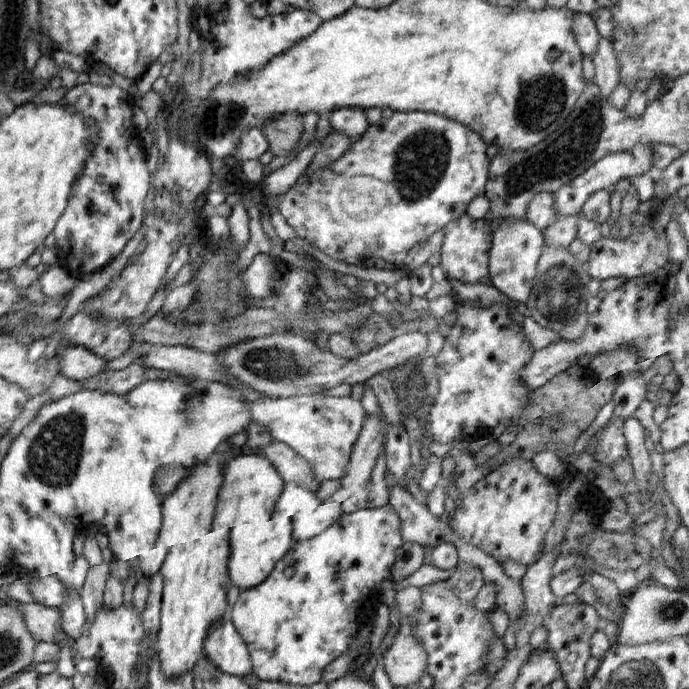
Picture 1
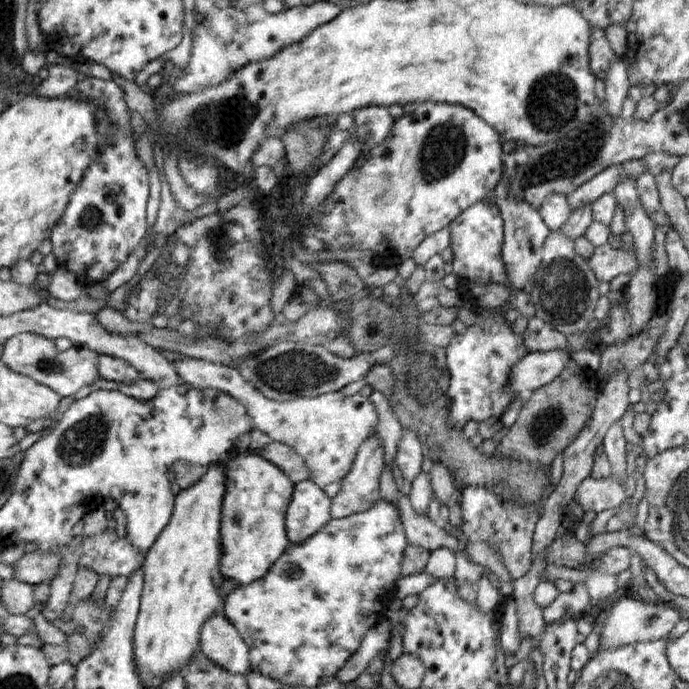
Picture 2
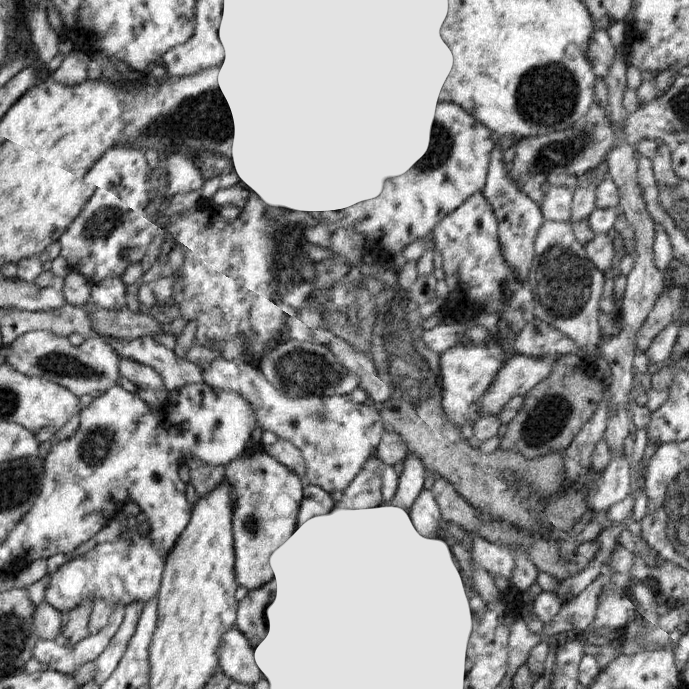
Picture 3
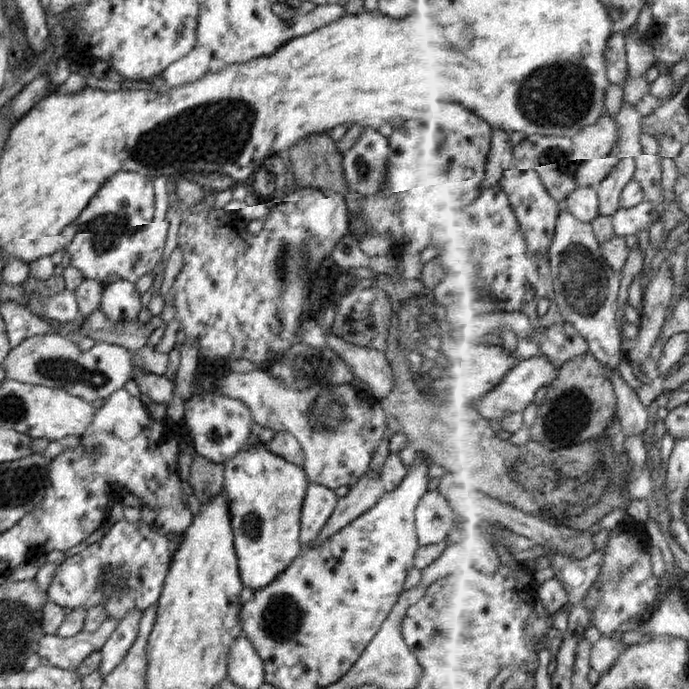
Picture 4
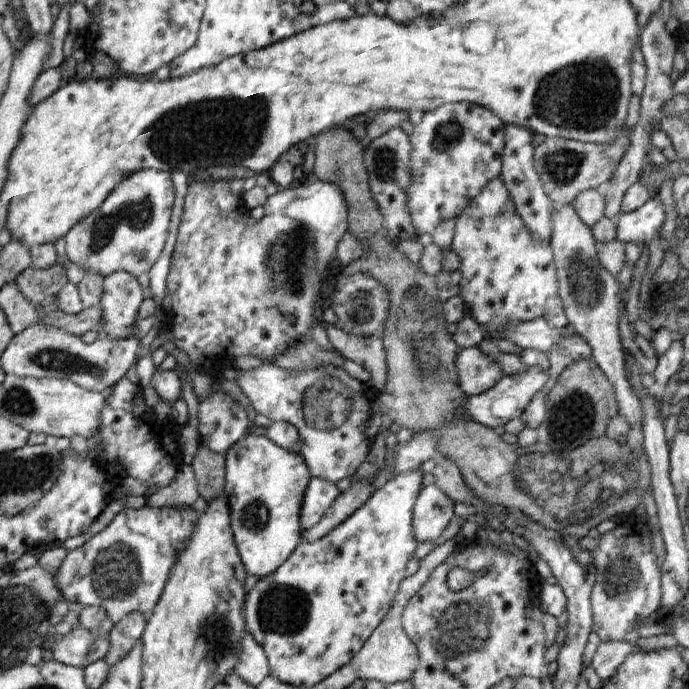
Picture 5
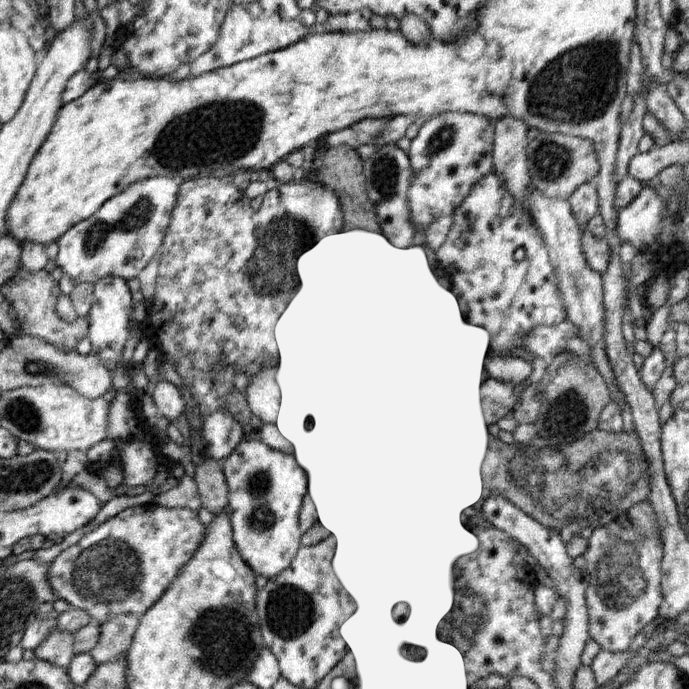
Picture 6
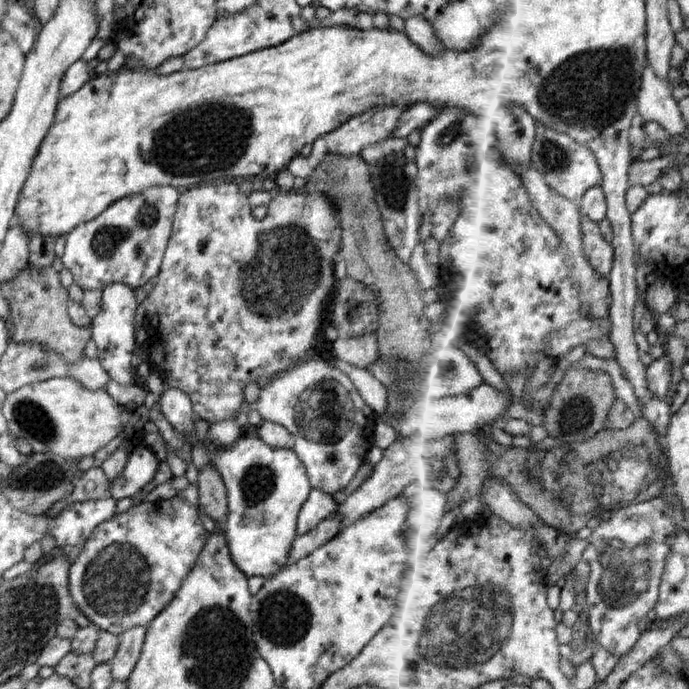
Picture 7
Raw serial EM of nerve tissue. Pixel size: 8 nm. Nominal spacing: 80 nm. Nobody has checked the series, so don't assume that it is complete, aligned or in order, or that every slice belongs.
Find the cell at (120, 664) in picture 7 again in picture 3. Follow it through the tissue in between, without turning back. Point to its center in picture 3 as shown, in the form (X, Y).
(105, 665)

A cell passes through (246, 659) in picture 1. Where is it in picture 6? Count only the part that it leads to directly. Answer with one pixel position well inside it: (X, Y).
(265, 672)

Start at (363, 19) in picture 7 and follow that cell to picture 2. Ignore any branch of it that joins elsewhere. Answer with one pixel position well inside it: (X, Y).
(231, 30)

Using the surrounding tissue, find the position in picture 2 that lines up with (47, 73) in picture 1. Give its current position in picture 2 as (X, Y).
(33, 74)

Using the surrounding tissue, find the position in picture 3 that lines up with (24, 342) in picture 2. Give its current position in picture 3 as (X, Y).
(30, 341)

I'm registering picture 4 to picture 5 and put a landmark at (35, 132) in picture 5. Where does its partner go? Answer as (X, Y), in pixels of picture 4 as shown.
(34, 135)

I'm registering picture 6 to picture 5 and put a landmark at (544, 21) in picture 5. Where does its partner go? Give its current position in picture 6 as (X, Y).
(533, 17)

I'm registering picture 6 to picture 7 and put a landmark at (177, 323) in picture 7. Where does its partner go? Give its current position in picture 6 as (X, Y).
(175, 314)

